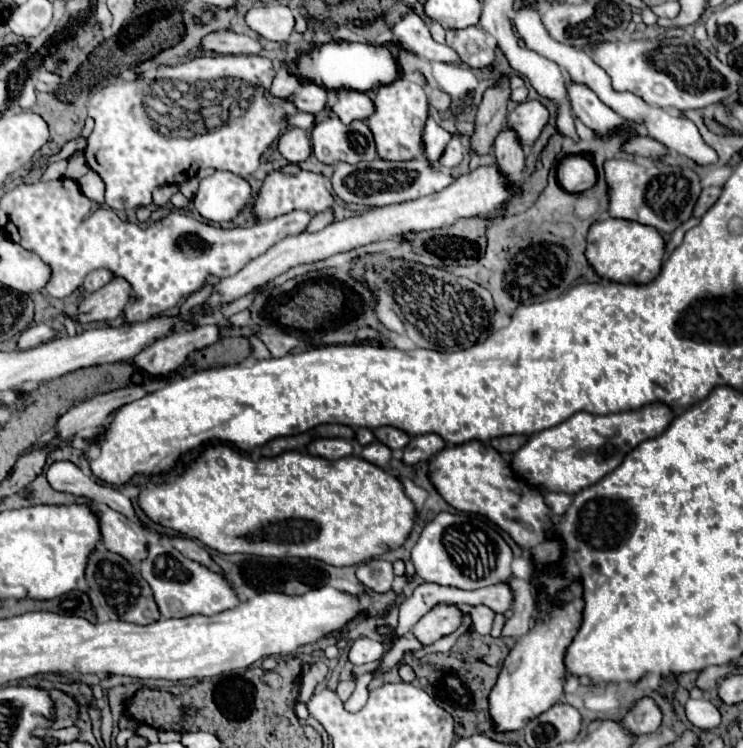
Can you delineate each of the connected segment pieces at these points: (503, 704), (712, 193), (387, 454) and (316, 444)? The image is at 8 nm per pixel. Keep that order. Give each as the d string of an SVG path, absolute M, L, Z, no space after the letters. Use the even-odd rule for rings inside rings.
M575 580L573 584L561 588L553 598L545 594L545 586L539 586L535 600L537 600L535 624L529 630L529 634L519 638L511 648L509 656L503 662L499 680L489 696L491 716L495 716L495 728L501 732L525 728L529 720L557 704L559 698L563 696L563 688L567 682L565 654L575 634L579 632L583 612L581 580Z
M709 186L709 188L703 188L703 192L701 192L699 200L697 200L697 206L695 206L693 216L701 218L701 216L717 202L717 198L721 196L721 190L723 190L721 186Z
M375 440L375 442L371 442L369 446L363 448L361 456L363 456L367 462L371 462L371 464L377 464L377 466L381 466L381 468L387 468L387 464L389 464L389 460L391 460L391 448L385 446L383 442Z
M319 438L307 446L307 452L327 458L327 460L339 460L339 458L351 456L353 446L343 438Z

